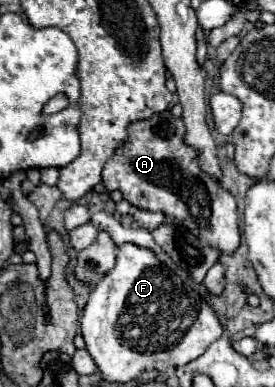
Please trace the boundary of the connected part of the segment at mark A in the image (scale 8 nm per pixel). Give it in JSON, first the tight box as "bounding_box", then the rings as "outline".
{"bounding_box":[103,110,239,252],"outline":[[[169,110],[129,126],[129,138],[105,162],[103,184],[107,192],[121,190],[123,198],[139,210],[163,212],[189,226],[219,252],[235,252],[239,246],[237,204],[217,178],[209,176],[197,160],[197,150],[185,144],[185,124]]]}

